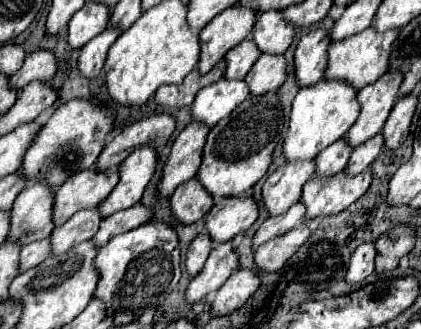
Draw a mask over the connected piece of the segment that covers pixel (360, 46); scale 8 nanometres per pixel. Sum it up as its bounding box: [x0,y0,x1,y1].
[324,28,398,92]

